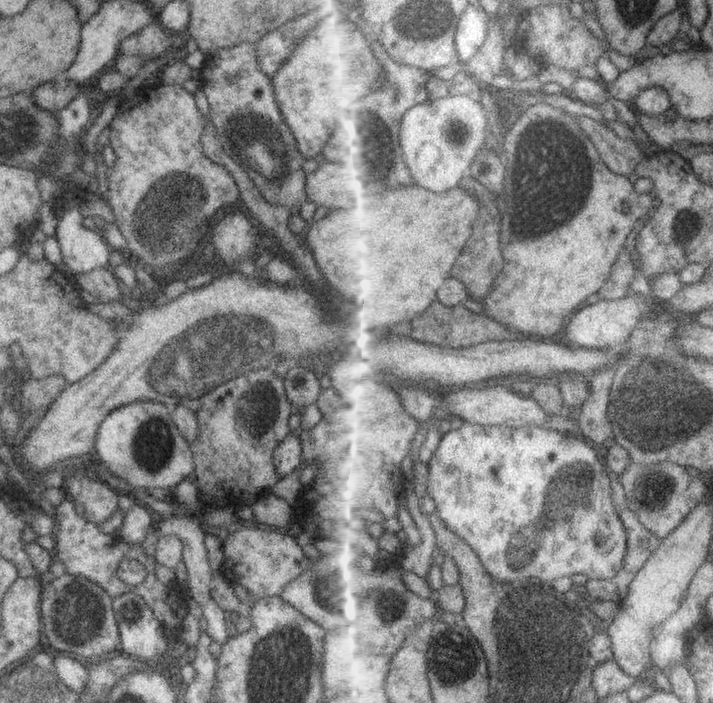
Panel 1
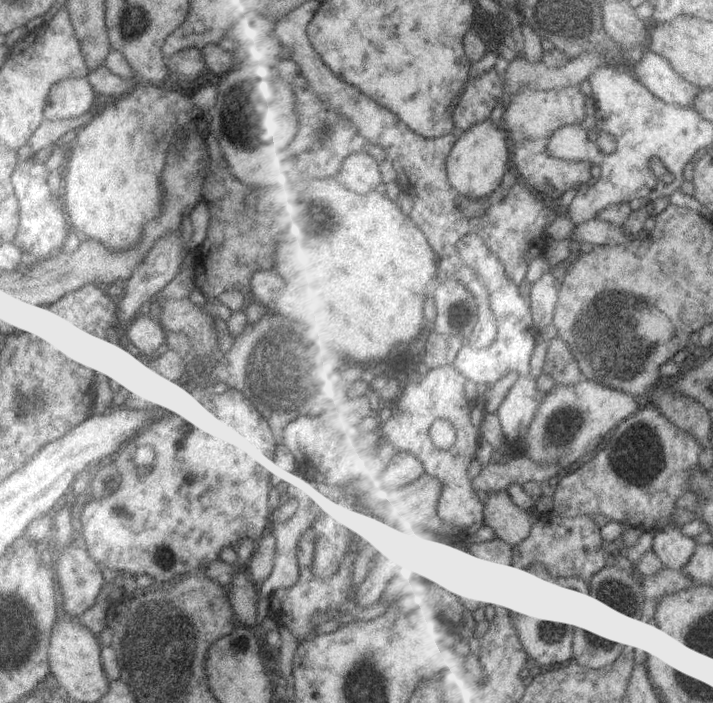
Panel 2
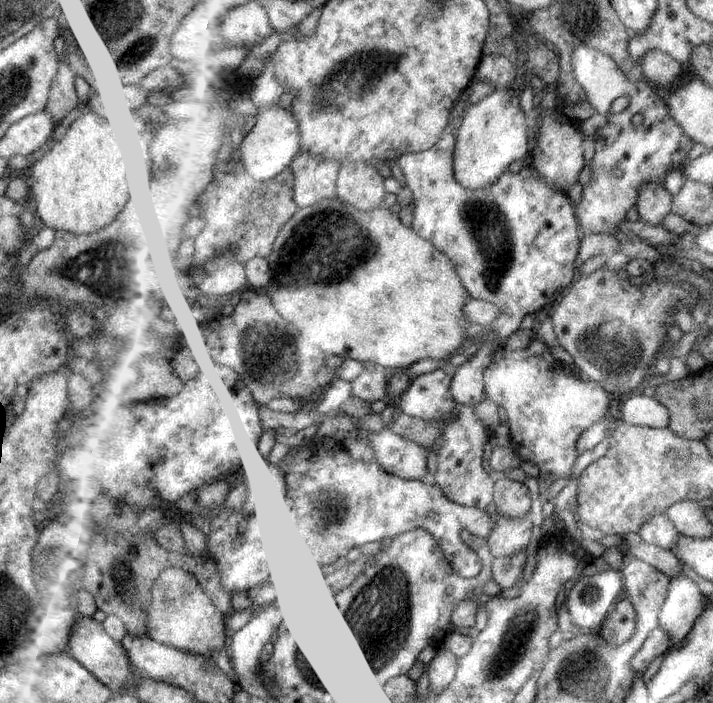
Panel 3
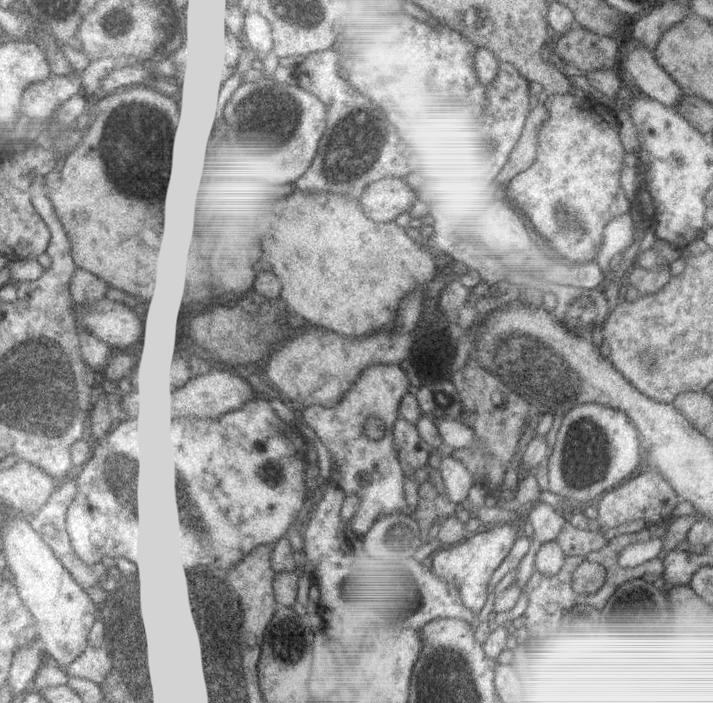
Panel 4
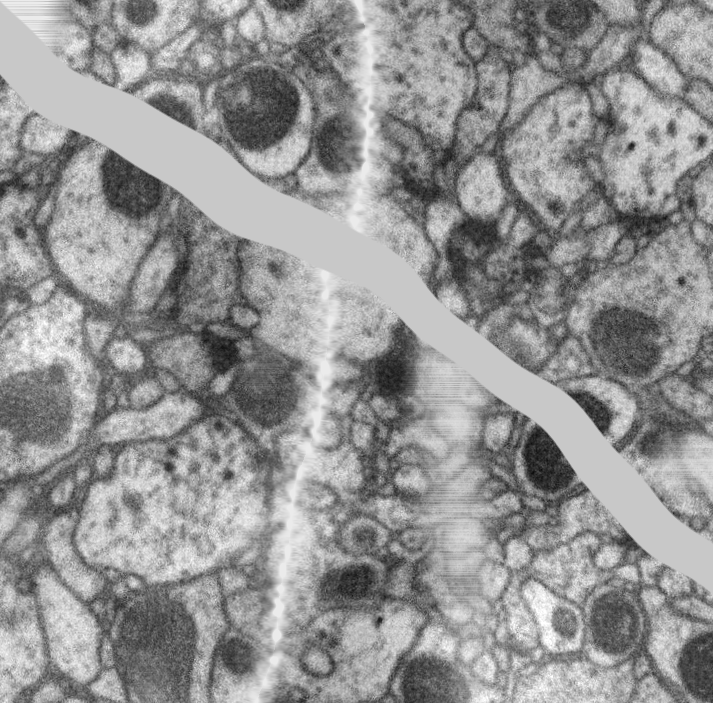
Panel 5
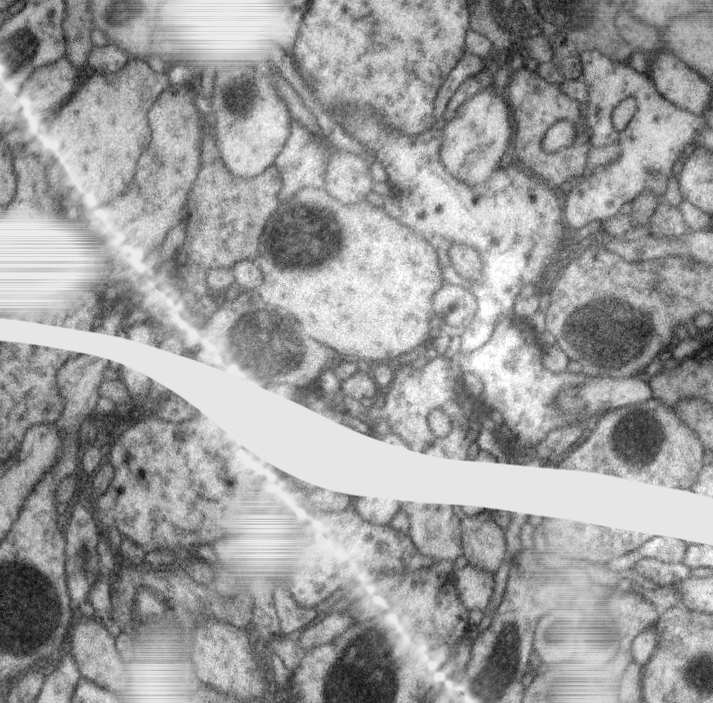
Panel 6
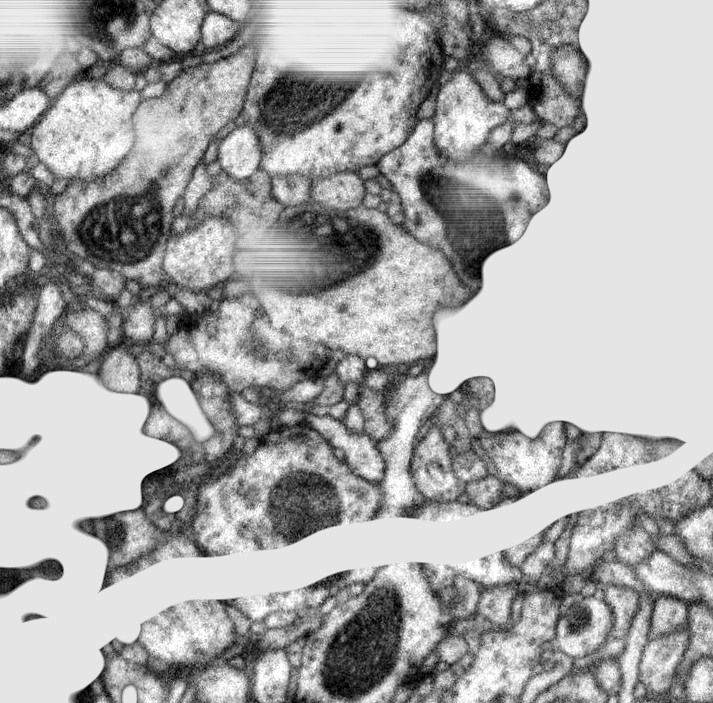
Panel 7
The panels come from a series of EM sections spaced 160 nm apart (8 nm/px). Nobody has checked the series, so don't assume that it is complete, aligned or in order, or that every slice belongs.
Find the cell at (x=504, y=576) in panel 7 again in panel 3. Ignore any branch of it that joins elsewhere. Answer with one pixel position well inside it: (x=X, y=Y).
(x=336, y=504)

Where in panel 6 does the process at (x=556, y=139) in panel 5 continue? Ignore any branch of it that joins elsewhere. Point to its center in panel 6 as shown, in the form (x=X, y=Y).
(x=537, y=104)

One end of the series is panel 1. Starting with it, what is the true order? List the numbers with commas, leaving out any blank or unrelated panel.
1, 4, 5, 2, 6, 3, 7

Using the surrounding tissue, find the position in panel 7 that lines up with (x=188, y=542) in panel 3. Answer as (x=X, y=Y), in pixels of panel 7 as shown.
(x=196, y=527)

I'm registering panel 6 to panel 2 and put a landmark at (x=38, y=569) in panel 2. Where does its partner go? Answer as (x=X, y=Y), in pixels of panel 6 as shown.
(x=50, y=547)

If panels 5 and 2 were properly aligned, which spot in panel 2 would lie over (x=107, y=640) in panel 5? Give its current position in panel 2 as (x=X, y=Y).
(x=108, y=651)

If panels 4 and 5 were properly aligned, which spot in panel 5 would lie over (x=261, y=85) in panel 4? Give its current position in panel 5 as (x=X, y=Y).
(x=260, y=71)

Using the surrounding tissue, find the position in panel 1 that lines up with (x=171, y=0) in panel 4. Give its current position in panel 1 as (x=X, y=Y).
(x=523, y=11)

